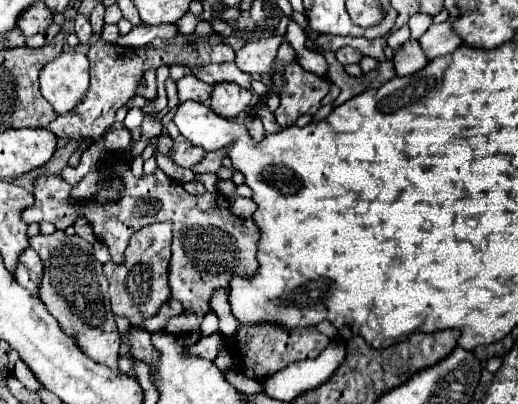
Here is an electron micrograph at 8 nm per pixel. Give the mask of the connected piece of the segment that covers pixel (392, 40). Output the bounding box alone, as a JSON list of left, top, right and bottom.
[387,26,409,50]

